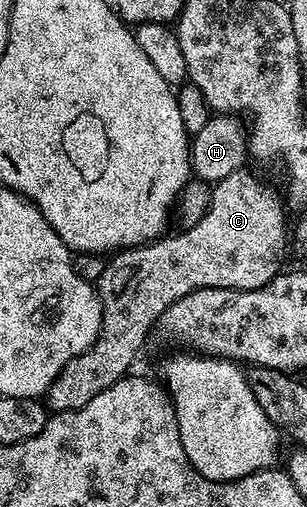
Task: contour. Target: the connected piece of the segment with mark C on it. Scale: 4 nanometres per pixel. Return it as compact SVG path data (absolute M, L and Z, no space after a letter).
M241 169L215 183L211 190L212 200L198 225L143 247L130 247L105 262L104 272L94 283L102 305L100 332L90 349L74 357L54 377L46 396L49 412L82 409L102 389L110 389L110 385L125 378L144 347L144 338L154 331L162 313L186 293L198 289L253 291L281 274L286 203L277 188L267 187L248 169Z

